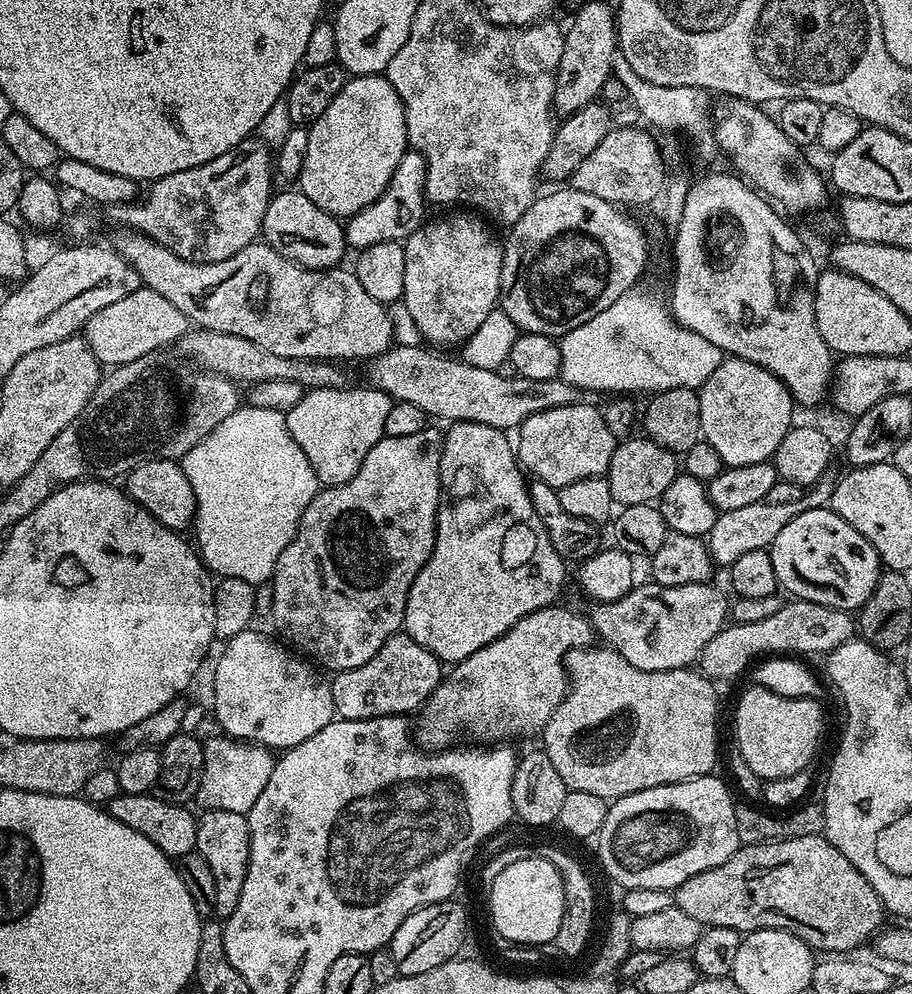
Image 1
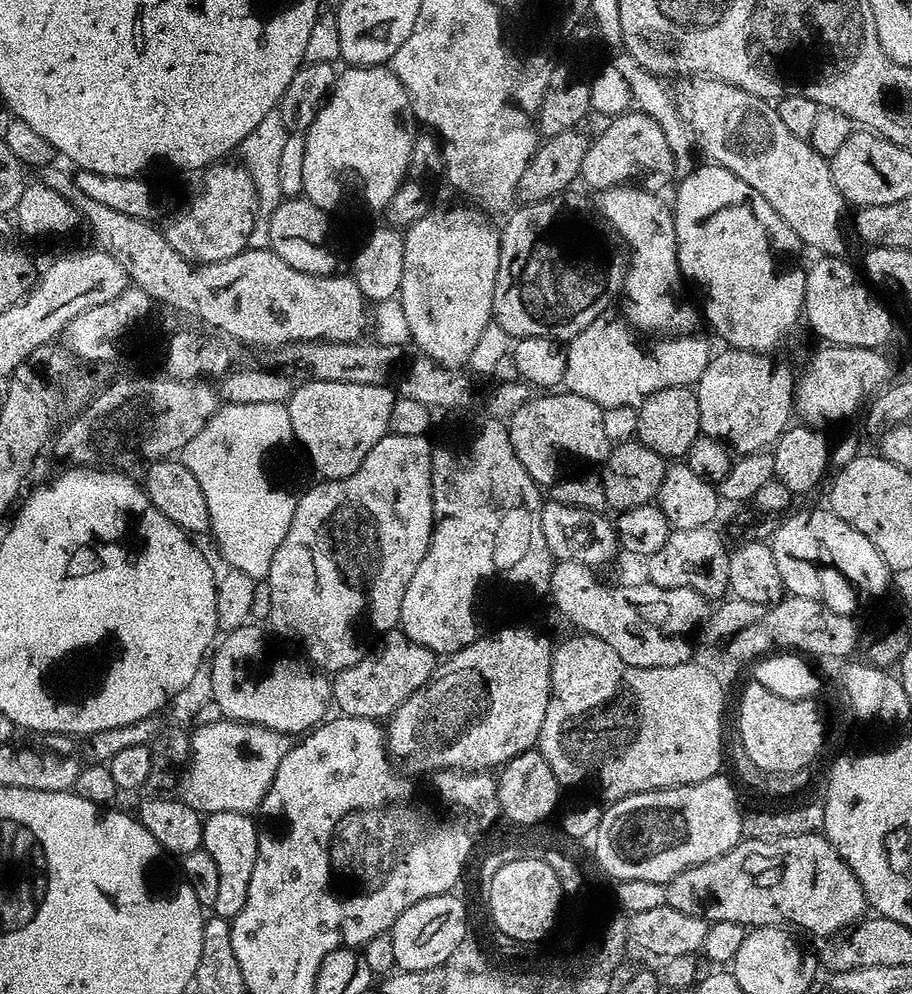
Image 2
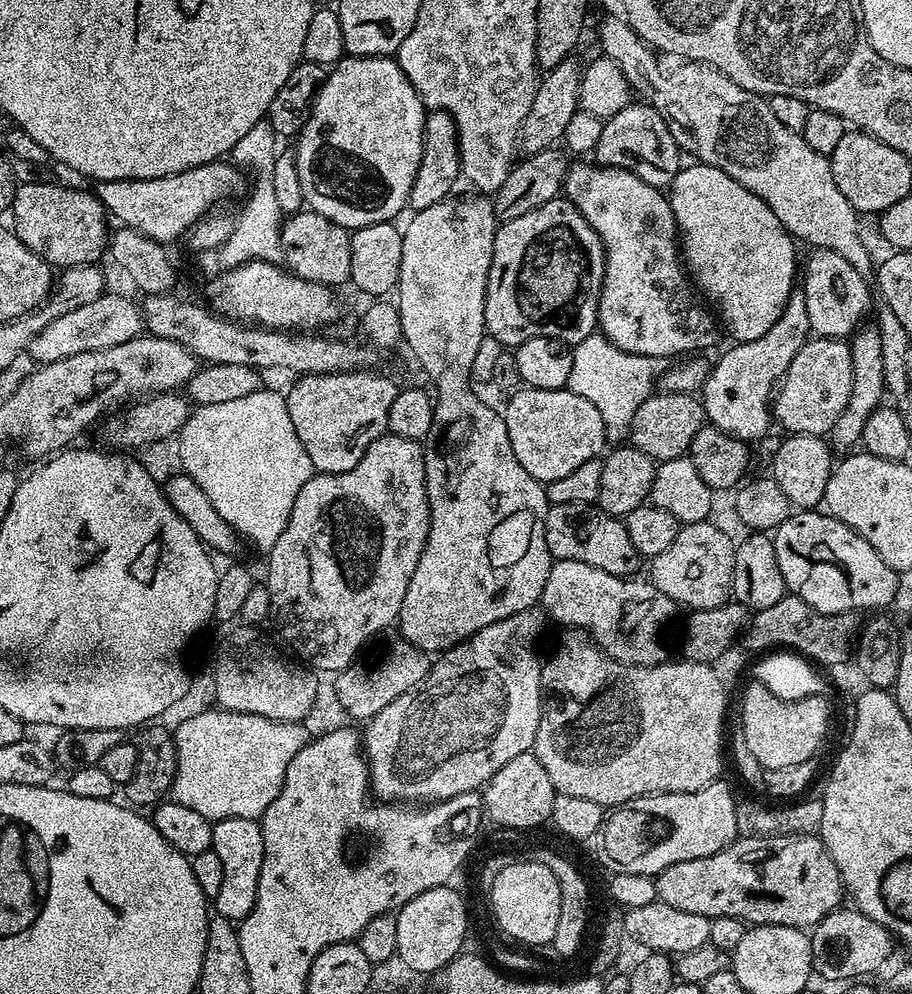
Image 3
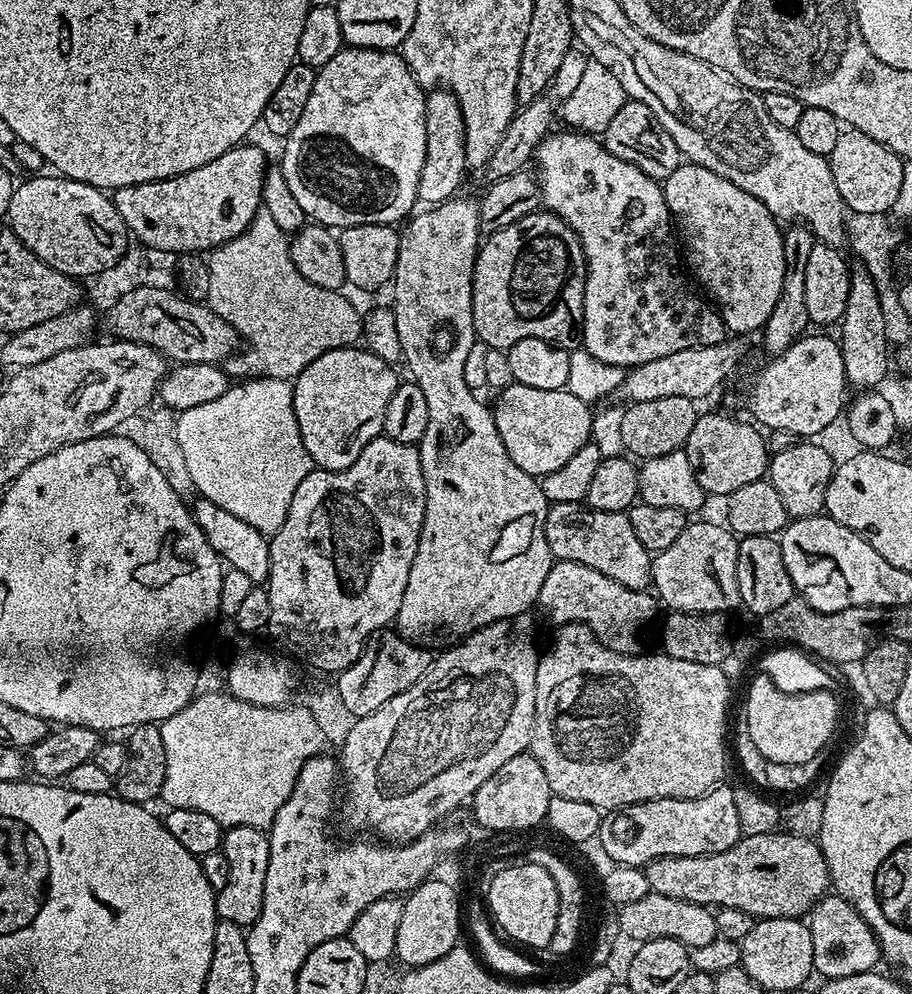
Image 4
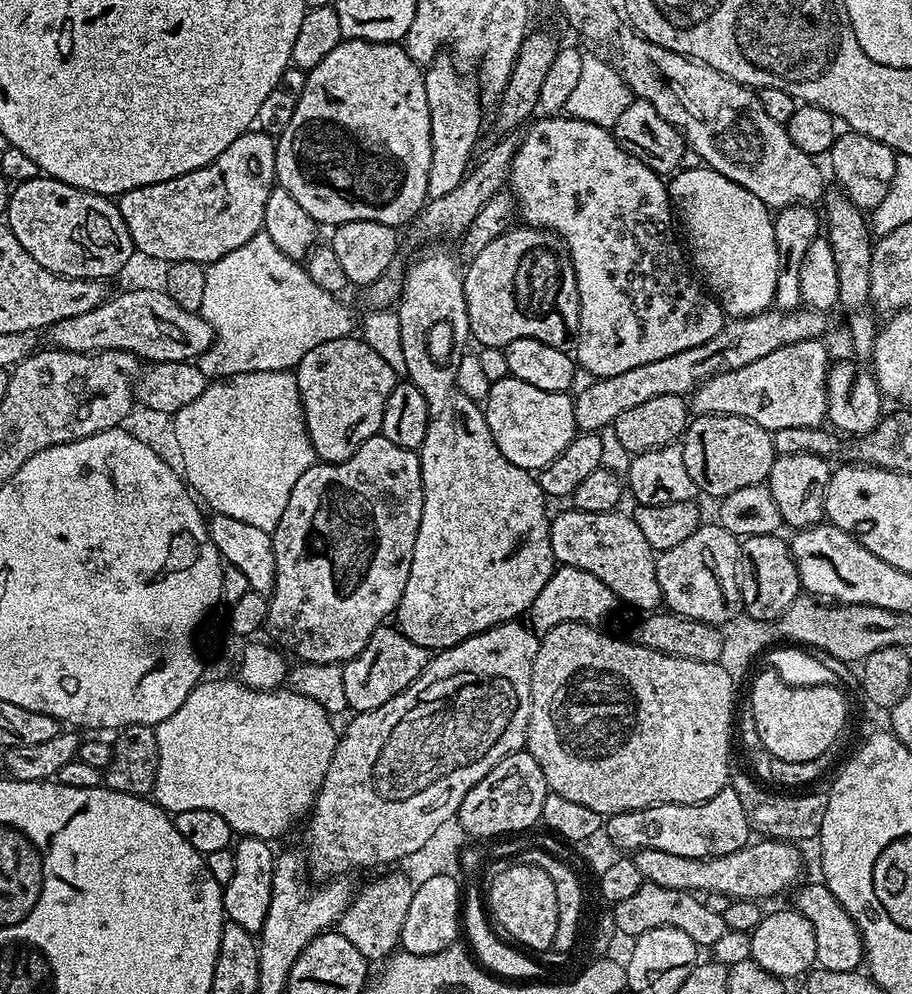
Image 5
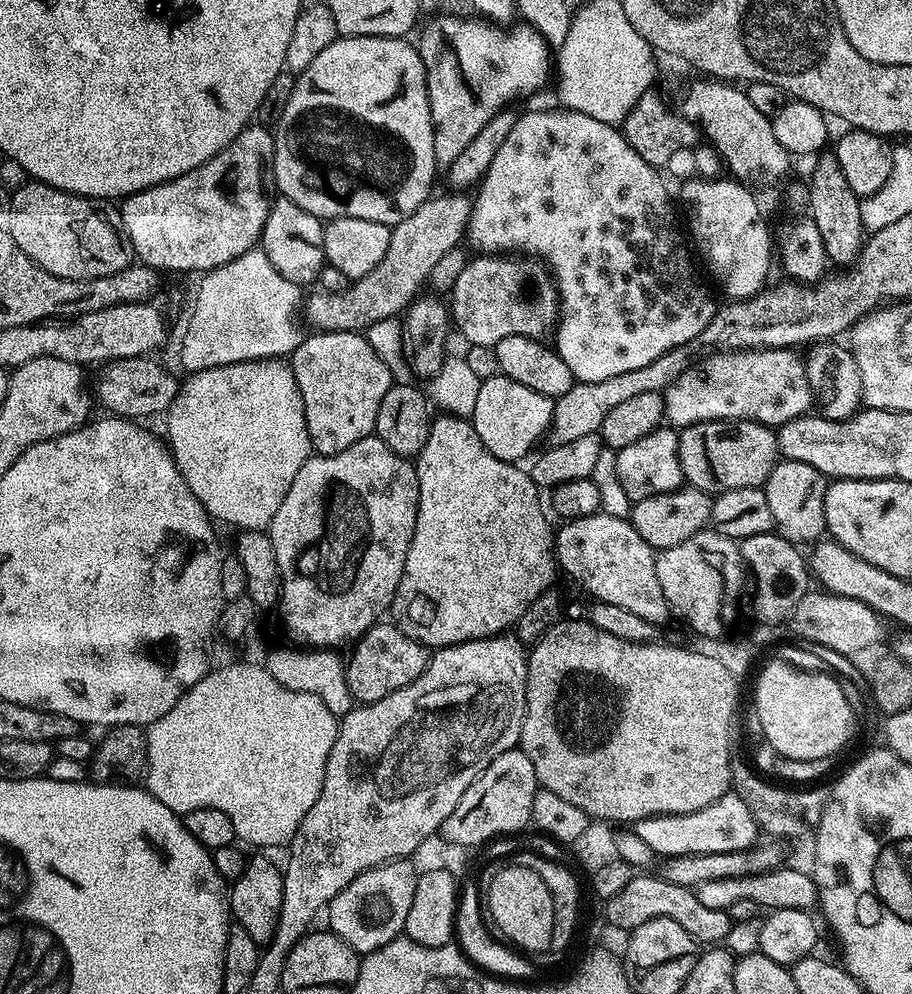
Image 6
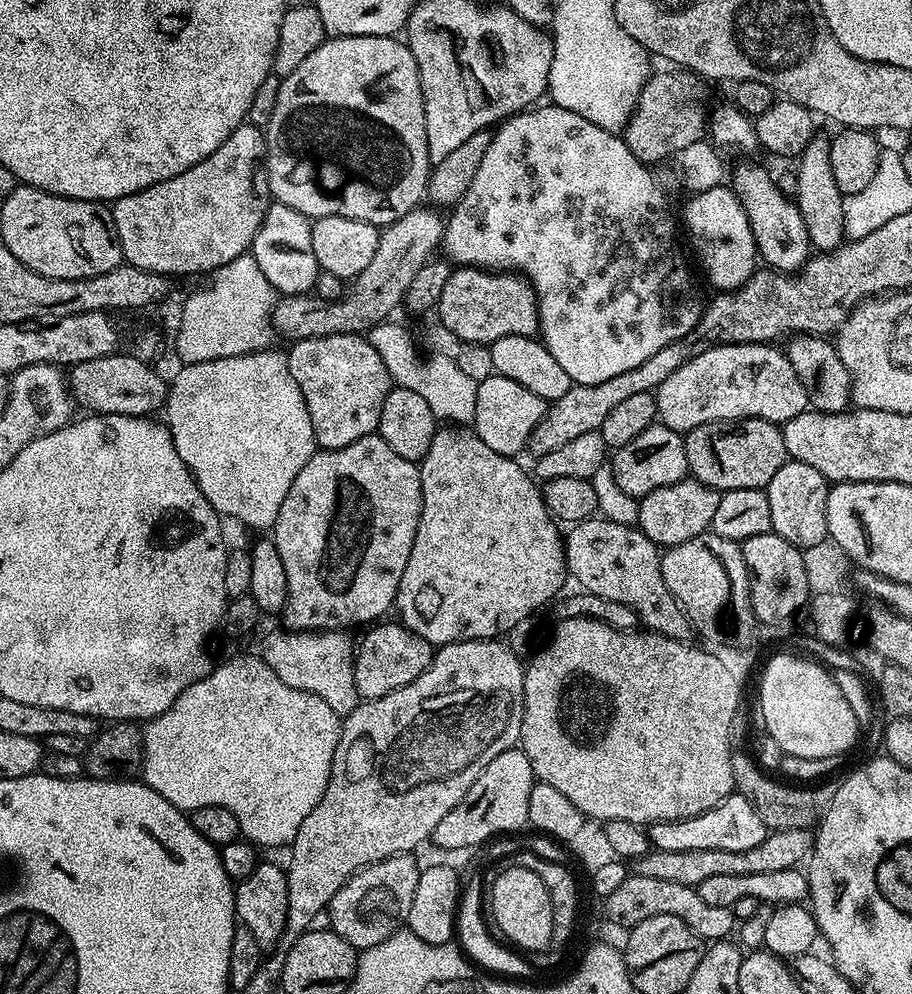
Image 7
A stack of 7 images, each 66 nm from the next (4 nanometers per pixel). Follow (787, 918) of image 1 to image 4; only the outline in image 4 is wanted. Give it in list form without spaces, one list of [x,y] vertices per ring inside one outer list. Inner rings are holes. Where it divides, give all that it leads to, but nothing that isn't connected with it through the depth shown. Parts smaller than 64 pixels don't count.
[[[789,832],[741,835],[739,842],[718,854],[663,856],[643,865],[649,892],[666,894],[713,910],[733,908],[770,918],[800,918],[829,891],[828,867],[819,843]]]

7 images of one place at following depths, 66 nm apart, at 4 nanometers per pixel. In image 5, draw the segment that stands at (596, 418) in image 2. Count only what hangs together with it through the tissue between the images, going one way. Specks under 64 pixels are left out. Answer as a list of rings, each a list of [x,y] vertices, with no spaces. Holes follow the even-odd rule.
[[[513,376],[491,381],[488,395],[482,401],[486,426],[490,426],[490,434],[502,450],[502,454],[514,466],[533,474],[539,473],[578,435],[574,418],[574,400],[568,392],[551,392],[538,390],[538,386],[530,386],[530,382],[522,382]]]

